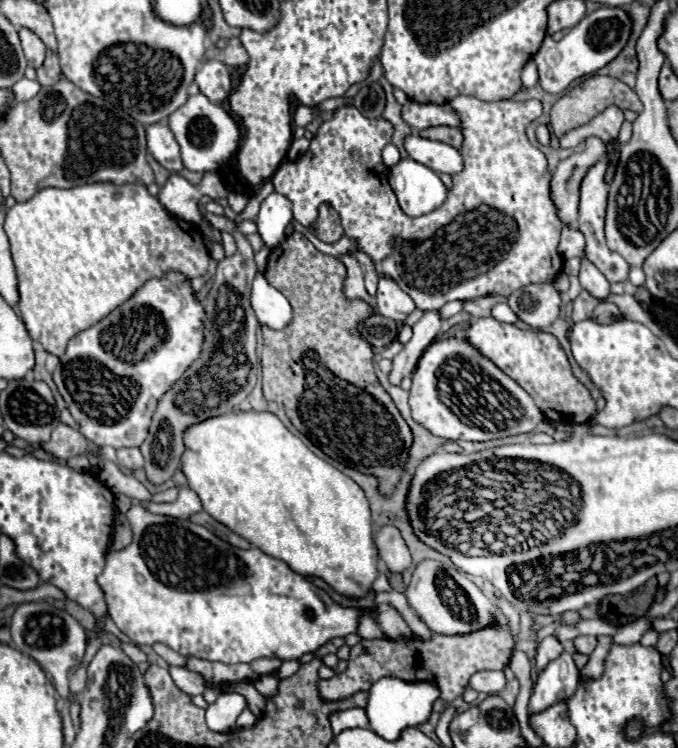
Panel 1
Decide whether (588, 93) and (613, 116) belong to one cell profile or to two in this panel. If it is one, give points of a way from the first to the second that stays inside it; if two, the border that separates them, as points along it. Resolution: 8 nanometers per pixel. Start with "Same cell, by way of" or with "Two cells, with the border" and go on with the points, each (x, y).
Two cells, with the border (560, 139), (566, 133), (592, 121), (596, 115), (602, 113), (610, 105), (617, 105), (624, 110)

